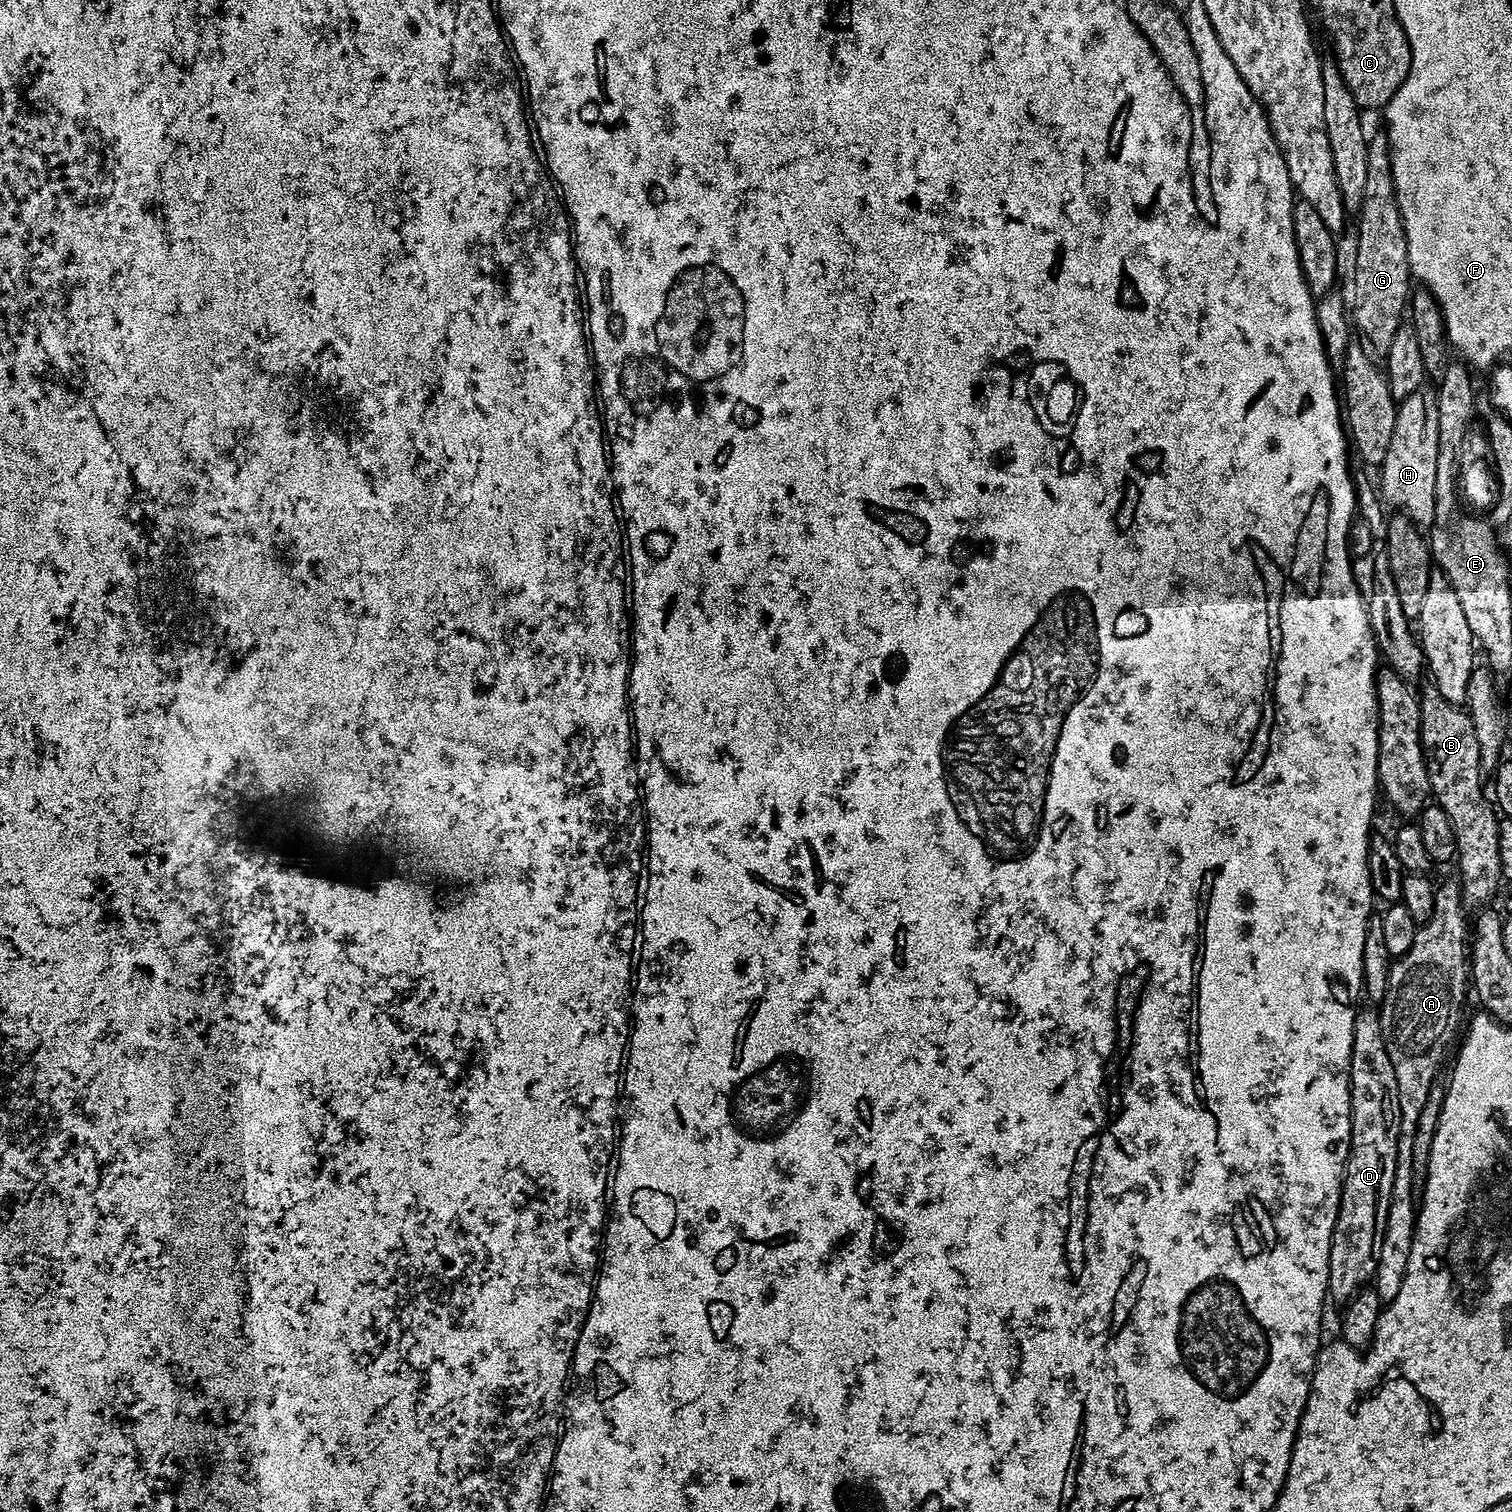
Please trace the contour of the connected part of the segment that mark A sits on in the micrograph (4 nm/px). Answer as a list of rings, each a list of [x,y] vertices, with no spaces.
[[[1459,879],[1440,884],[1435,893],[1430,918],[1417,927],[1408,953],[1389,967],[1388,989],[1378,1006],[1386,1054],[1390,1054],[1394,1078],[1398,1078],[1400,1146],[1404,1150],[1411,1149],[1422,1106],[1426,1106],[1430,1090],[1437,1083],[1444,1051],[1460,1024],[1460,1003],[1464,1000],[1464,986],[1470,980],[1466,959],[1470,924],[1464,921],[1466,905],[1460,895]]]

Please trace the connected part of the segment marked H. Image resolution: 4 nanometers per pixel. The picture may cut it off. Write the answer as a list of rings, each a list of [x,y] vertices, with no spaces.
[[[1421,386],[1399,401],[1394,435],[1386,449],[1386,458],[1378,466],[1378,492],[1383,503],[1411,518],[1417,526],[1431,525],[1434,518],[1434,481],[1438,474],[1438,406],[1435,391]]]

